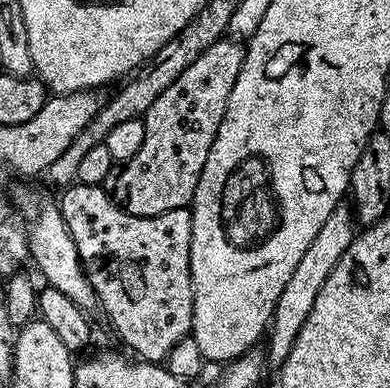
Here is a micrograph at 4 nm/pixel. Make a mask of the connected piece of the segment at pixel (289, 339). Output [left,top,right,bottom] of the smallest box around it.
[266,202,358,365]

